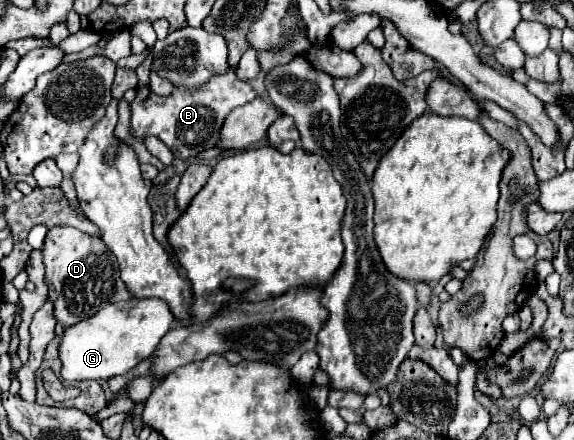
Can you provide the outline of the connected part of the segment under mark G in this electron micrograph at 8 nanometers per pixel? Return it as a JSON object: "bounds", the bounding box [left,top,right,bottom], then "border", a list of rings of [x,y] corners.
{"bounds":[61,300,175,380],"border":[[[139,300],[115,302],[99,310],[95,316],[69,326],[61,340],[61,376],[65,380],[107,380],[117,374],[125,374],[143,358],[149,358],[161,338],[171,330],[175,316],[163,300]]]}

